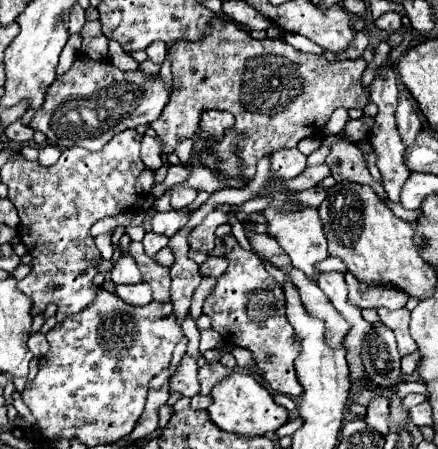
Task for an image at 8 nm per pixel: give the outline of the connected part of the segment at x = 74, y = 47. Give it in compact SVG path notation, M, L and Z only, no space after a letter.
M72 34L72 36L68 38L68 42L66 42L66 46L64 46L62 54L60 54L60 64L58 64L58 68L56 68L56 74L58 74L58 76L62 76L66 70L70 70L70 66L72 66L72 62L74 62L76 54L78 54L78 50L80 50L80 44L82 44L82 36L80 36L80 34Z

